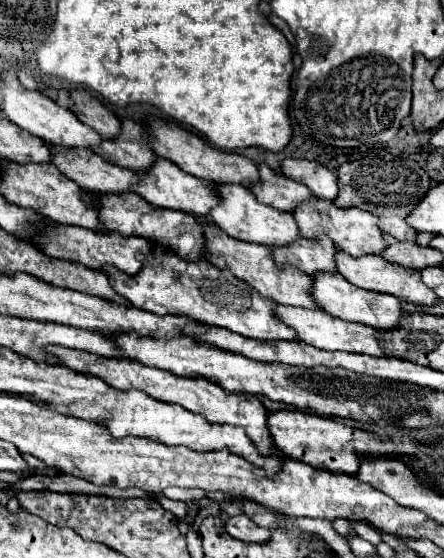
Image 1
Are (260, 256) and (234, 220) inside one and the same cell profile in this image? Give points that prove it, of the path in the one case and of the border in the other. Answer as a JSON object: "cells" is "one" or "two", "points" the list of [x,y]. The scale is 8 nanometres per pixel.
{"cells":"two","points":[[209,222],[216,224],[220,230],[223,230],[228,236],[236,240],[266,245],[273,249]]}

